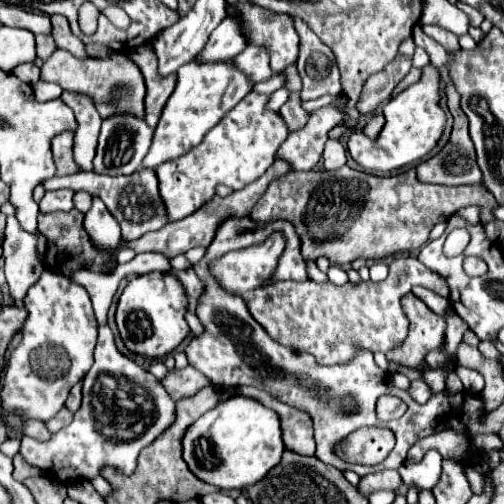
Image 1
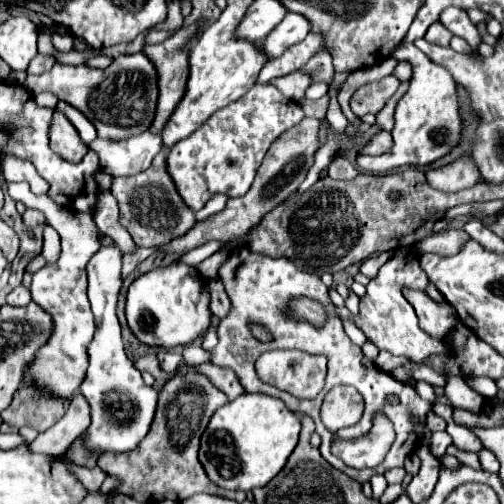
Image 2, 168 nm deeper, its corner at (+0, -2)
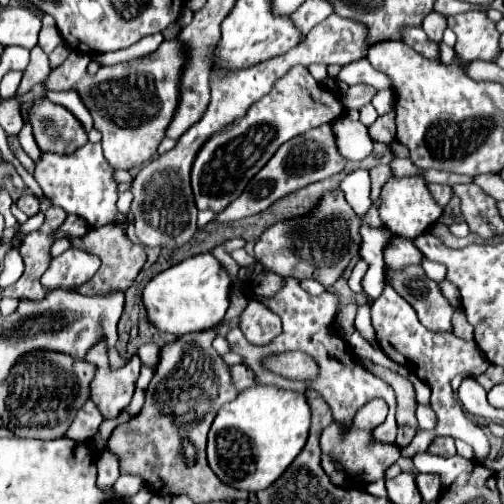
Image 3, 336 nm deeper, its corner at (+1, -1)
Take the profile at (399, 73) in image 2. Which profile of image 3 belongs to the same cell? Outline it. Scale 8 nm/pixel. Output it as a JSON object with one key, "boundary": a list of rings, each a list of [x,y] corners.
{"boundary":[[[359,59],[351,65],[345,65],[339,75],[337,81],[343,81],[347,85],[355,85],[355,83],[367,83],[367,85],[375,85],[377,89],[391,89],[391,79],[385,73],[379,73],[375,67],[371,67],[371,63],[367,59]]]}

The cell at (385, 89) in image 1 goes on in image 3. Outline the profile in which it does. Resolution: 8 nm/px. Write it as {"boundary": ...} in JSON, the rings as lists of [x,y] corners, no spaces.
{"boundary":[[[353,85],[349,87],[349,91],[343,95],[343,105],[347,109],[361,109],[367,103],[371,103],[371,99],[377,95],[377,89],[373,85]]]}

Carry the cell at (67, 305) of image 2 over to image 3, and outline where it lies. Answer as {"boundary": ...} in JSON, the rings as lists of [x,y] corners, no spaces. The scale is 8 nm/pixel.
{"boundary":[[[67,249],[59,257],[51,259],[51,265],[41,277],[45,289],[67,289],[73,291],[79,285],[87,283],[99,269],[99,257],[89,257],[81,249]]]}

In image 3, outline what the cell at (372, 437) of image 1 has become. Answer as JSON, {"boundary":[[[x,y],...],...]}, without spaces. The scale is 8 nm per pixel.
{"boundary":[[[373,399],[373,401],[365,403],[357,411],[353,427],[351,427],[351,431],[347,435],[339,435],[339,427],[335,423],[331,423],[331,425],[323,429],[323,433],[320,436],[322,453],[335,453],[337,457],[341,457],[347,473],[353,479],[361,479],[365,483],[385,479],[385,469],[399,459],[399,447],[395,447],[395,445],[383,445],[383,443],[373,443],[371,441],[371,429],[377,427],[377,425],[381,425],[385,421],[385,415],[387,415],[385,401],[383,399]]]}

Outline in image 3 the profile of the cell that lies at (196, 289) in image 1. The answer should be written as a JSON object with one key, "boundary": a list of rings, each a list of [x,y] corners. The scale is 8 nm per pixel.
{"boundary":[[[249,301],[239,315],[239,327],[251,343],[267,345],[281,333],[281,319],[261,303]]]}

